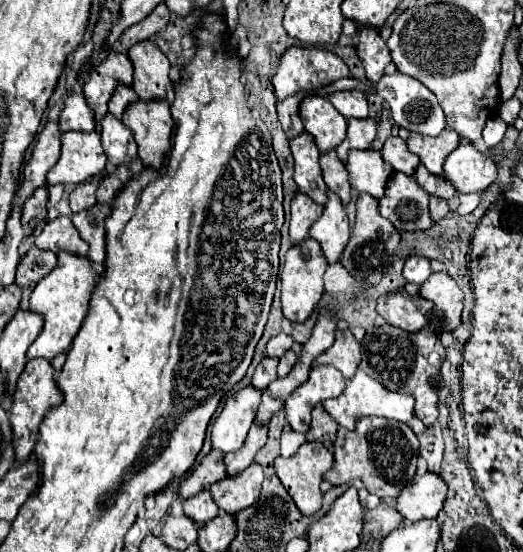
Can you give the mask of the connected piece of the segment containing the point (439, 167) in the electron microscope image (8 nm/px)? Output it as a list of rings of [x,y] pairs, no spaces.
[[[444,128],[438,136],[424,136],[424,134],[412,134],[408,140],[408,150],[418,154],[422,164],[432,174],[444,174],[444,160],[452,150],[456,150],[460,144],[460,138],[456,130]]]

